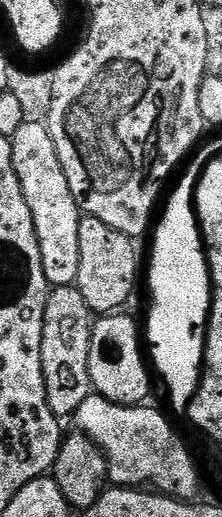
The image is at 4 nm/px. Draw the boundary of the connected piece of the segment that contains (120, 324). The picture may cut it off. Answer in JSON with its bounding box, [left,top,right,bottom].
[90,313,149,407]

